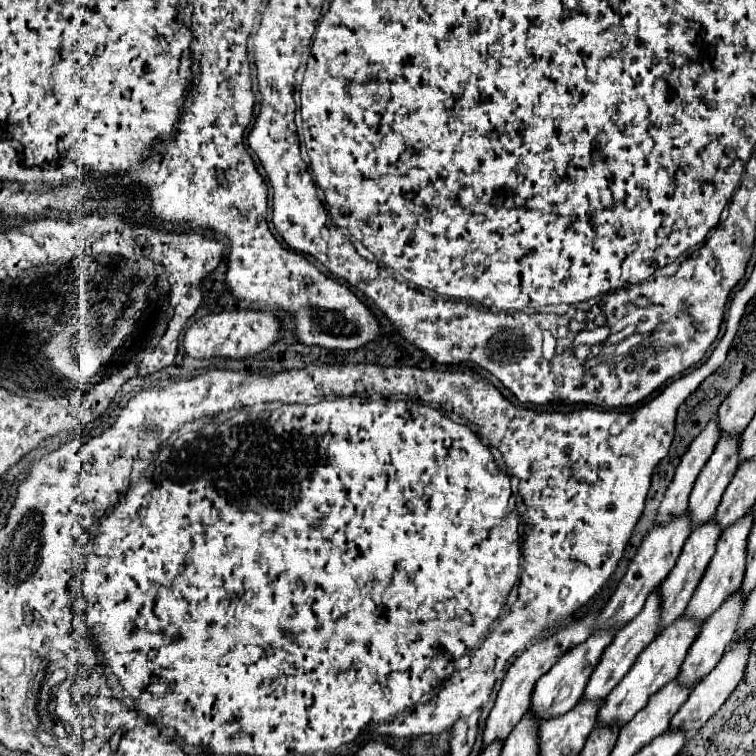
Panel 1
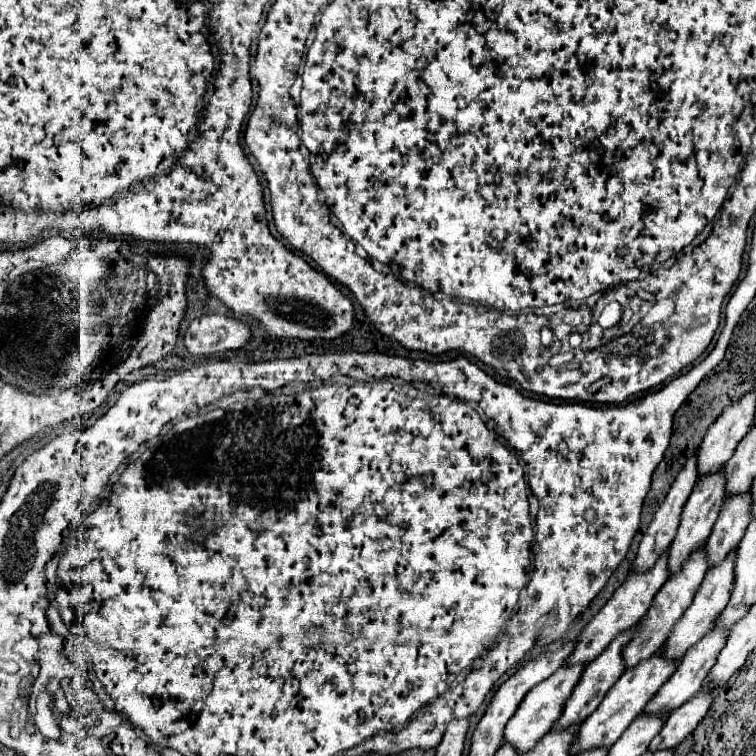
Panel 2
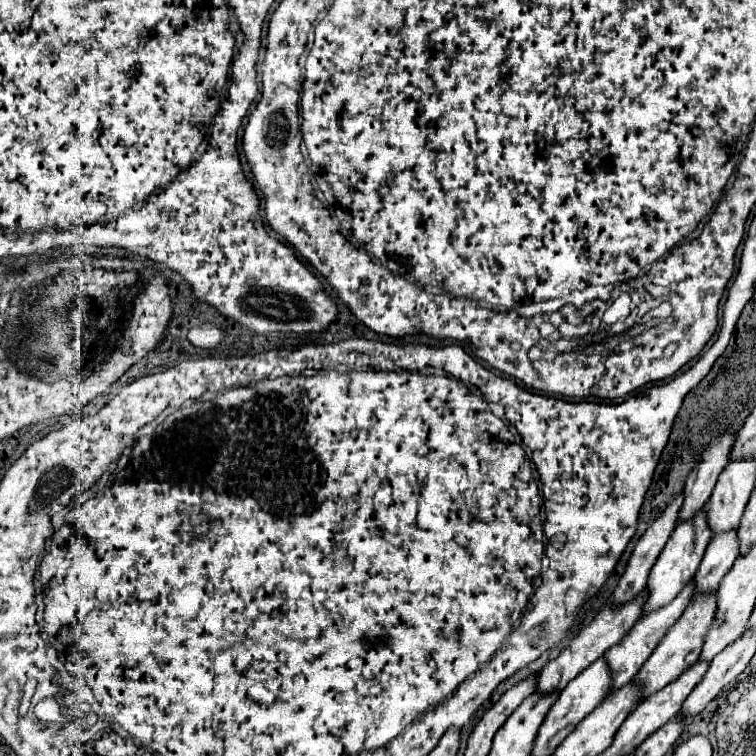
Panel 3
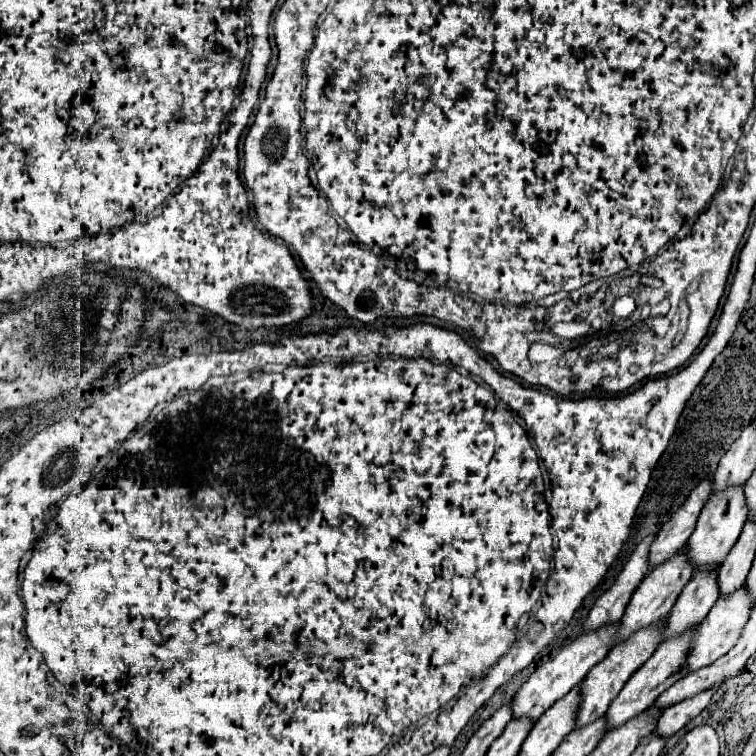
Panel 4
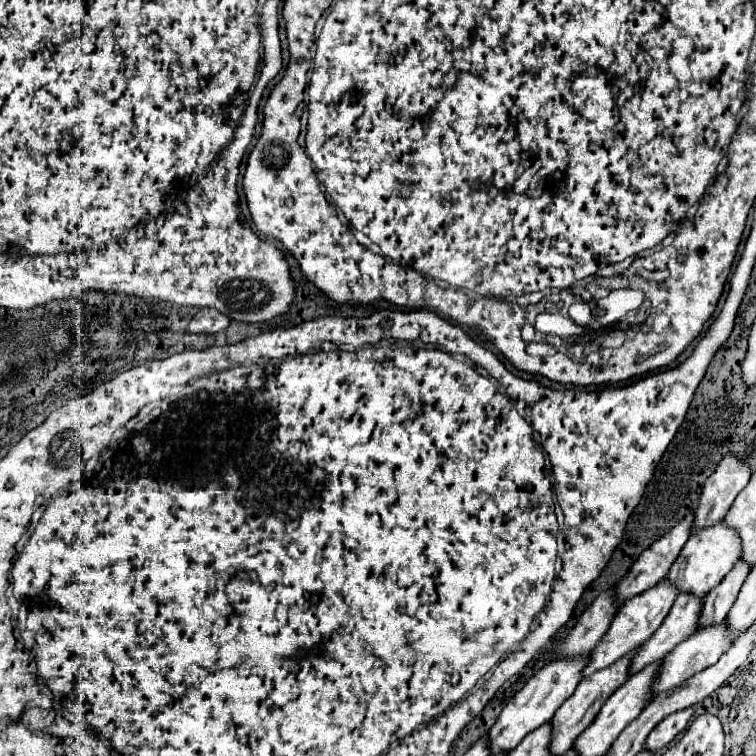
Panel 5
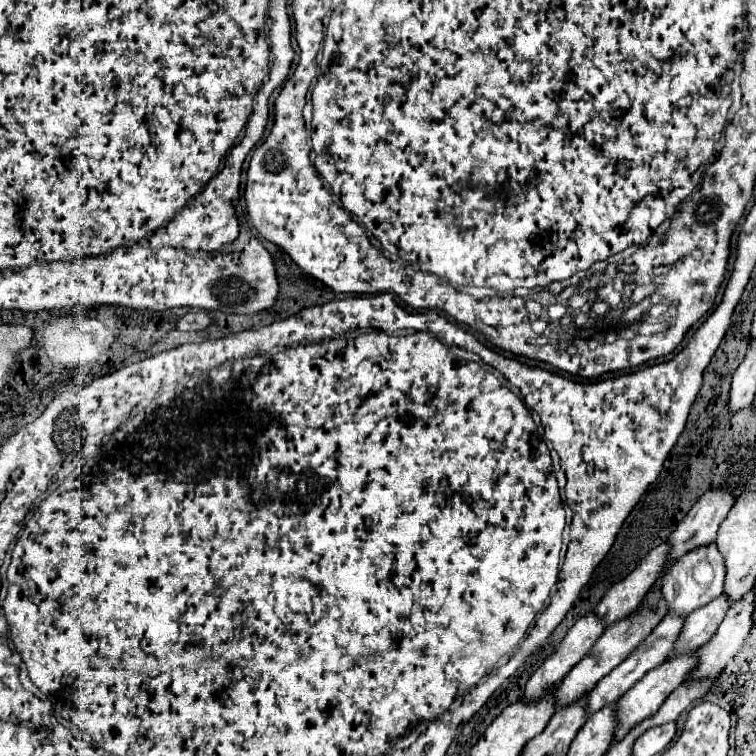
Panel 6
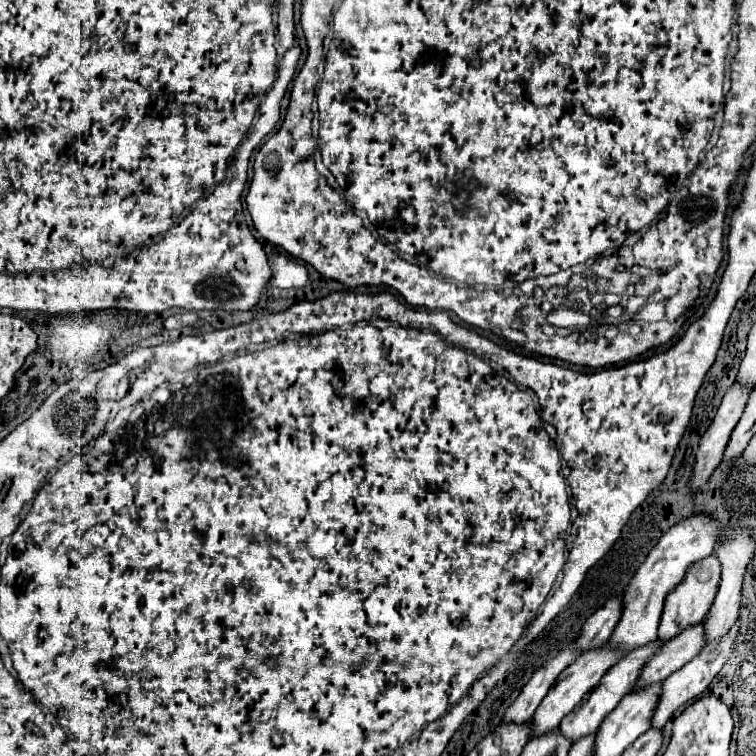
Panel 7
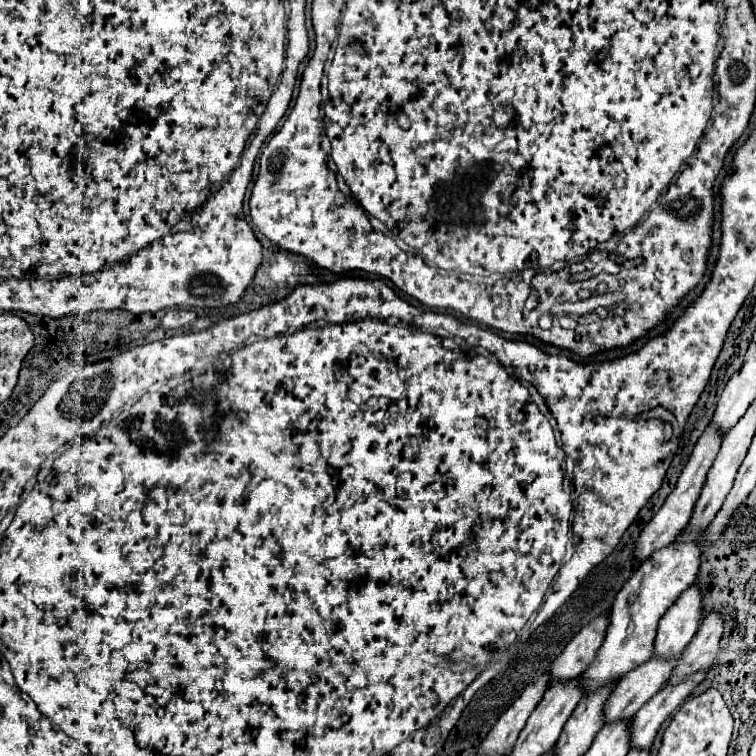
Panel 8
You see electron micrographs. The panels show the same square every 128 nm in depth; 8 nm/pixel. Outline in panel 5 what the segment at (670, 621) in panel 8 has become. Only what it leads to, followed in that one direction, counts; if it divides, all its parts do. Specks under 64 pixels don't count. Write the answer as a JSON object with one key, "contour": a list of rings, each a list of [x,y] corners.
{"contour":[[[716,524],[712,528],[702,528],[702,530],[694,530],[688,538],[688,542],[684,544],[680,556],[674,560],[670,572],[668,572],[668,582],[684,594],[696,596],[696,598],[704,598],[706,592],[710,592],[714,586],[718,586],[726,572],[730,572],[730,568],[734,568],[734,564],[740,558],[740,540],[738,534],[730,528],[726,528],[726,524]]]}

